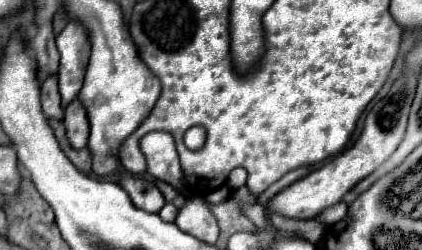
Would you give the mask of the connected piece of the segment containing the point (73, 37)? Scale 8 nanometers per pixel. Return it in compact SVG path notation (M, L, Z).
M69 21L67 27L57 37L57 49L61 53L59 63L59 93L61 107L65 109L81 91L91 45L87 41L85 29L77 21Z

